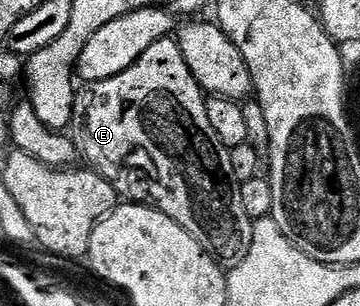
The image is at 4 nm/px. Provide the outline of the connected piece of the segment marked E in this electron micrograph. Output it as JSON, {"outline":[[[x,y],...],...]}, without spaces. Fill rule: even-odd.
{"outline":[[[172,37],[159,39],[157,43],[150,45],[150,49],[146,49],[146,53],[142,53],[142,57],[138,57],[138,61],[134,61],[134,65],[130,65],[130,69],[126,69],[106,81],[89,83],[83,89],[76,92],[70,126],[70,138],[76,144],[79,158],[81,160],[85,159],[88,162],[85,164],[91,170],[97,171],[116,190],[117,196],[121,200],[130,203],[142,203],[145,207],[152,207],[155,211],[166,213],[166,217],[170,217],[170,221],[182,225],[182,229],[186,229],[186,233],[190,233],[190,237],[194,237],[194,241],[198,241],[200,248],[219,267],[222,269],[237,267],[245,259],[246,253],[250,253],[254,221],[250,217],[246,217],[246,209],[242,209],[240,188],[234,181],[232,170],[230,169],[230,150],[222,145],[222,141],[218,141],[218,133],[214,133],[210,120],[206,118],[206,105],[204,104],[206,93],[198,85],[194,73],[190,73],[190,65],[186,65],[186,57],[182,57],[182,49],[179,42]]]}

